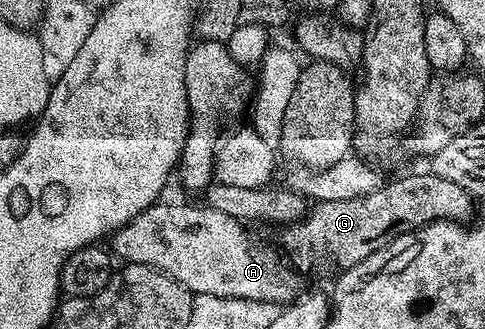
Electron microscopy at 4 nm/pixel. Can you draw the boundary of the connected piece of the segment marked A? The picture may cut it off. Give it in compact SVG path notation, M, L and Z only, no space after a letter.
M156 201L149 209L145 209L133 221L119 228L110 236L110 250L123 258L124 264L136 263L151 267L171 275L192 296L212 295L222 299L253 299L262 303L278 303L286 305L300 294L300 276L281 258L280 252L266 247L259 239L254 239L242 219L235 219L218 209L204 205L194 207L191 203L163 203Z

